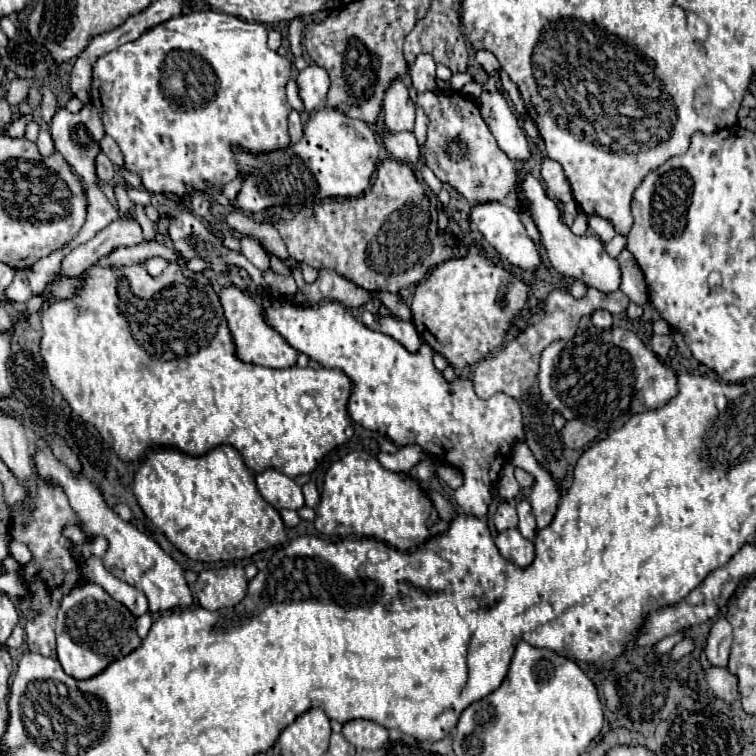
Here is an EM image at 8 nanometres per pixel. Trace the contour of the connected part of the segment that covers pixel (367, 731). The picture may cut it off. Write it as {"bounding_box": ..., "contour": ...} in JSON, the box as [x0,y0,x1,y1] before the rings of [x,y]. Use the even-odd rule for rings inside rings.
{"bounding_box":[342,720,388,750],"contour":[[[350,720],[342,726],[342,736],[358,750],[378,750],[388,742],[388,730],[370,720]]]}

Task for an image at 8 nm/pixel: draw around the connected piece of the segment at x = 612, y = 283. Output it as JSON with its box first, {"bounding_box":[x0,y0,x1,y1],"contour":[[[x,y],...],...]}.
{"bounding_box":[514,174,620,294],"contour":[[[532,174],[520,176],[520,180],[514,188],[514,196],[520,198],[522,206],[530,212],[530,216],[540,232],[542,246],[546,248],[548,260],[560,274],[582,280],[586,286],[598,288],[604,294],[616,292],[620,288],[620,268],[618,268],[616,258],[612,258],[606,252],[604,242],[598,236],[576,236],[570,232],[570,228],[562,222],[558,202],[546,194],[546,190],[538,178],[534,178]]]}

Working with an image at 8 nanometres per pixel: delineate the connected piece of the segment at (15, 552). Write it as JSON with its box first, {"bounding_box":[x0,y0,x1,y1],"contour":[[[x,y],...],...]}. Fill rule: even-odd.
{"bounding_box":[10,540,32,564],"contour":[[[12,540],[12,542],[10,542],[10,552],[12,552],[12,556],[14,556],[20,564],[26,564],[26,562],[32,558],[30,550],[28,550],[24,544],[16,542],[16,540]]]}

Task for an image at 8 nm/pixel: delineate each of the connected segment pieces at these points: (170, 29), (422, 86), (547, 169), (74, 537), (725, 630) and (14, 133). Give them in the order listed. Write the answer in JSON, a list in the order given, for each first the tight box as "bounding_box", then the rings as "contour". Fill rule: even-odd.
[{"bounding_box":[92,10,290,198],"contour":[[[202,10],[202,12],[190,12],[190,14],[182,14],[178,18],[170,18],[154,28],[150,28],[148,32],[144,32],[138,40],[128,42],[112,52],[108,52],[106,56],[98,58],[98,62],[92,66],[94,70],[94,86],[92,92],[98,94],[94,98],[94,102],[100,102],[102,112],[100,118],[104,122],[104,130],[108,136],[112,136],[122,154],[124,154],[124,168],[140,174],[142,176],[142,186],[152,192],[152,194],[174,194],[178,198],[186,198],[192,192],[206,192],[208,186],[218,186],[222,188],[226,182],[236,178],[236,162],[234,162],[234,154],[230,150],[230,144],[240,144],[244,150],[250,152],[270,152],[276,148],[284,148],[290,144],[288,138],[288,114],[290,114],[290,104],[286,102],[286,82],[290,80],[290,60],[280,56],[278,52],[270,50],[266,46],[266,28],[264,24],[258,22],[246,22],[240,20],[236,16],[224,14],[224,12],[214,12],[214,10]]]},{"bounding_box":[410,54,436,92],"contour":[[[418,54],[416,62],[410,66],[410,72],[416,92],[436,90],[436,62],[430,54]]]},{"bounding_box":[542,158,574,204],"contour":[[[550,158],[542,160],[542,182],[546,184],[548,192],[552,196],[556,196],[562,204],[568,204],[568,202],[574,200],[570,182],[566,180],[566,176],[562,172],[562,166],[558,162],[550,160]]]},{"bounding_box":[64,526,88,546],"contour":[[[66,526],[66,528],[64,528],[64,534],[66,534],[76,546],[82,546],[84,542],[88,542],[88,534],[86,534],[80,526]]]},{"bounding_box":[706,618,732,666],"contour":[[[718,618],[706,638],[706,658],[714,666],[726,666],[732,646],[732,626],[726,618]]]},{"bounding_box":[6,114,34,138],"contour":[[[24,114],[24,116],[20,116],[16,122],[12,122],[12,124],[6,128],[6,134],[12,136],[12,138],[22,138],[24,132],[26,132],[26,124],[32,122],[32,120],[34,120],[32,114]]]}]

